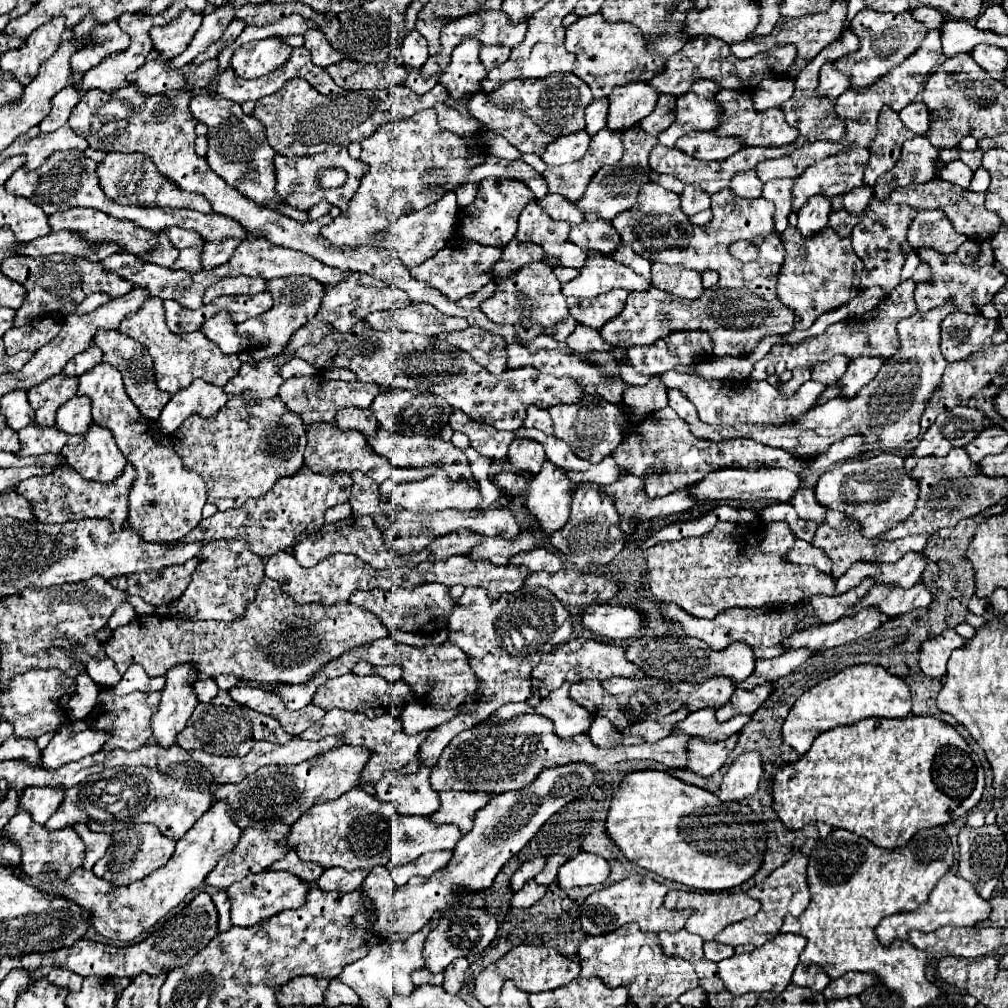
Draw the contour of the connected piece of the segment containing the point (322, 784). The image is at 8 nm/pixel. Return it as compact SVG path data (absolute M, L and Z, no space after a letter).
M341 745L339 749L315 755L297 765L261 767L261 771L255 771L253 775L249 775L249 779L243 779L241 783L213 785L213 795L215 801L225 799L229 803L231 815L241 829L265 827L267 819L279 819L293 825L309 807L313 807L313 803L337 799L345 791L357 787L361 769L365 767L369 755L371 753L367 747Z

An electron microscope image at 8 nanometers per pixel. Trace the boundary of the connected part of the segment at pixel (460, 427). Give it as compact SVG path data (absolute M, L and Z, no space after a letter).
M455 409L451 413L449 427L453 431L465 433L471 441L471 447L479 455L485 455L485 457L497 459L497 461L503 461L507 457L507 447L515 439L515 435L511 431L507 433L507 431L499 431L495 427L489 427L485 423L477 423L459 409Z

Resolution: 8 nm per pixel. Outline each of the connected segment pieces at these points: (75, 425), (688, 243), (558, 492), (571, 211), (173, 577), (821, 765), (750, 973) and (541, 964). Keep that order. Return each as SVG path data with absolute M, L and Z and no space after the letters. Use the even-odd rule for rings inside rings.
M75 395L63 407L59 407L55 425L69 435L75 435L75 433L81 435L91 423L89 407L91 407L91 399L87 395Z
M647 183L643 185L643 191L639 193L639 201L625 211L625 215L617 215L613 219L613 227L621 235L623 245L633 247L641 257L649 259L651 263L667 263L667 265L681 265L687 269L695 271L721 271L721 285L715 285L711 289L705 289L705 293L697 301L675 301L675 297L663 293L661 289L647 289L647 291L633 291L629 293L629 299L623 307L623 311L607 321L601 327L601 337L609 345L617 347L629 347L629 345L649 345L661 335L669 335L669 331L675 329L707 329L713 335L713 353L717 355L749 355L761 339L769 335L783 335L793 329L793 311L783 307L775 295L775 285L777 285L777 271L781 269L785 249L781 243L781 237L773 229L773 203L765 201L763 197L759 199L743 199L733 195L729 189L717 192L710 197L713 217L711 223L707 225L693 225L687 215L681 211L679 205L679 195L673 191L663 189L657 183ZM739 239L751 241L755 249L759 251L759 259L753 263L741 263L735 259L729 251L733 243Z
M545 461L541 471L529 483L529 491L525 493L525 507L537 517L541 529L545 529L551 535L553 531L561 529L563 523L569 519L573 493L575 493L575 487L573 487L573 481L567 477L567 471L561 467L555 467L551 461Z
M545 195L539 205L549 217L569 221L571 225L577 225L585 219L583 211L575 203L569 203L569 199L563 199L563 195Z
M193 557L181 565L163 567L159 571L145 571L139 575L129 575L127 583L129 595L139 595L151 605L161 605L183 595L193 571L197 569L199 559Z
M869 717L855 725L821 733L813 747L795 763L787 763L773 779L773 809L789 829L801 829L809 821L825 821L867 837L877 847L903 847L917 831L947 825L969 813L981 799L985 773L977 753L959 731L935 717L881 719Z
M779 933L773 941L765 943L759 949L753 949L751 953L733 955L719 965L719 977L725 983L725 989L733 995L745 995L745 993L781 993L791 983L793 969L799 963L799 955L805 949L805 937L793 935L793 933Z
M517 945L513 947L507 955L503 955L499 961L487 965L475 979L475 997L485 1005L495 1005L499 1001L501 987L507 979L515 981L515 985L527 993L539 993L539 991L549 991L567 985L575 977L579 977L579 963L573 959L567 959L559 951L549 951L549 947L539 947L539 945Z

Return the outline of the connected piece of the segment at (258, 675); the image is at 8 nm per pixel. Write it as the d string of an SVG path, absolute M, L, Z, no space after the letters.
M265 577L257 589L257 599L245 607L245 613L235 621L203 621L203 619L183 619L181 615L145 615L127 623L125 627L117 627L113 637L105 643L107 657L115 661L117 671L123 675L129 665L139 663L149 677L161 677L173 663L193 663L203 675L235 675L241 683L251 685L277 685L277 683L309 683L319 669L323 669L329 661L339 659L341 655L369 645L375 639L387 637L389 629L379 621L377 615L351 605L351 603L305 603L299 605L291 595L281 591L281 585L275 579Z

